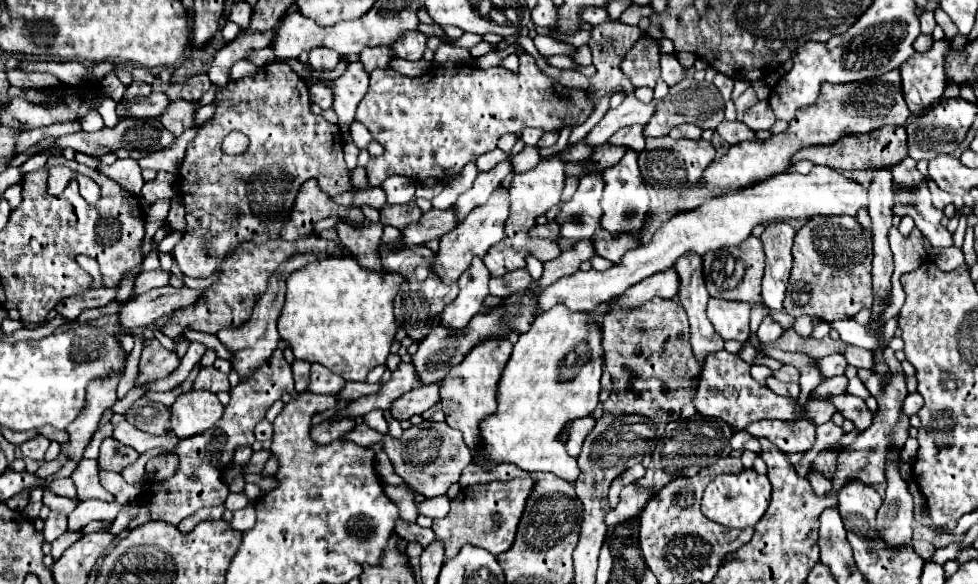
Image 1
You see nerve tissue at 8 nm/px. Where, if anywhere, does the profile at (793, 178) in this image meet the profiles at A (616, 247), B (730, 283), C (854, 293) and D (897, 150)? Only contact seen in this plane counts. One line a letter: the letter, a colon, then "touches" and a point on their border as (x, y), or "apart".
A: touches (625, 253)
B: touches (725, 247)
C: touches (831, 215)
D: touches (830, 167)

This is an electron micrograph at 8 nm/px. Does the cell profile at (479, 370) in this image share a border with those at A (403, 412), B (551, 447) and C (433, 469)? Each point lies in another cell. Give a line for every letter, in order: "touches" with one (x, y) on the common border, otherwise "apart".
A: touches (439, 392)
B: touches (496, 401)
C: touches (460, 433)

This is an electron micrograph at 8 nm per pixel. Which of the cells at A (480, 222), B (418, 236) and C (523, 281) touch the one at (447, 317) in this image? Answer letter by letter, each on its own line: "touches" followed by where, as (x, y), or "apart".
A: touches (468, 267)
B: apart
C: touches (488, 286)

